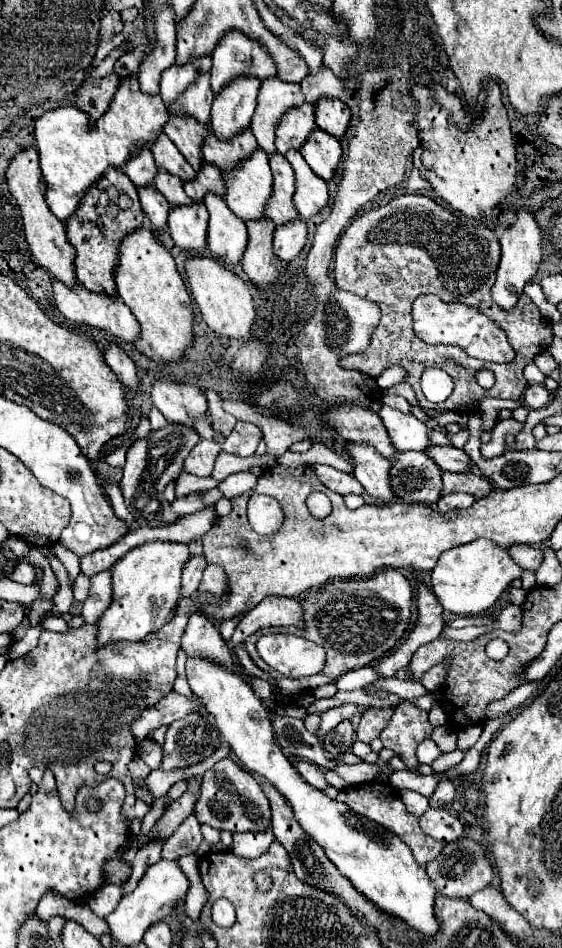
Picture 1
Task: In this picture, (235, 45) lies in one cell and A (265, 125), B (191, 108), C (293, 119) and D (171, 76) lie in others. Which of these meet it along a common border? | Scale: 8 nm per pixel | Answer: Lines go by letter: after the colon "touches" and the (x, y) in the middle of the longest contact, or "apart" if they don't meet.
A: touches (268, 76)
B: touches (210, 82)
C: apart
D: touches (211, 62)

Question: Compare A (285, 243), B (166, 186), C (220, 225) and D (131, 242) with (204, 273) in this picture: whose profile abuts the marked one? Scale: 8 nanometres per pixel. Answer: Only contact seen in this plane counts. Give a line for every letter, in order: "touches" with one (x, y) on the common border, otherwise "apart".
A: apart
B: apart
C: touches (221, 264)
D: touches (189, 294)

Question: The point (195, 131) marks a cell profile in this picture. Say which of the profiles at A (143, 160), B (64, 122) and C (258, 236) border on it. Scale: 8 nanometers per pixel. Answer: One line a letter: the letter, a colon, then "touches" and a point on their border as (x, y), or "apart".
A: apart
B: touches (165, 123)
C: apart

